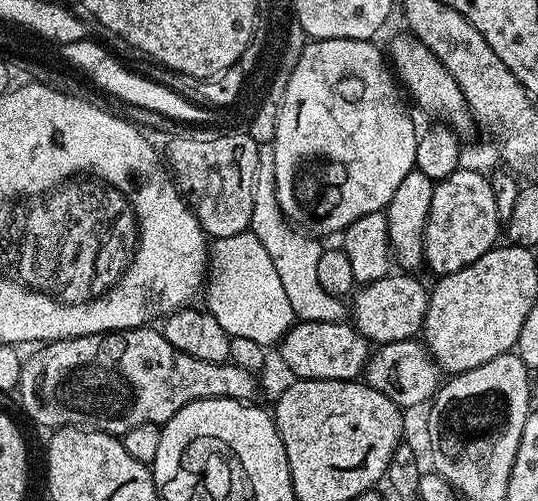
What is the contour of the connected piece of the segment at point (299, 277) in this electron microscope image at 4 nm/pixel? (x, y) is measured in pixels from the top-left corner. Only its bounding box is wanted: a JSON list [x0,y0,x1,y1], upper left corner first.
[250,144,349,323]

